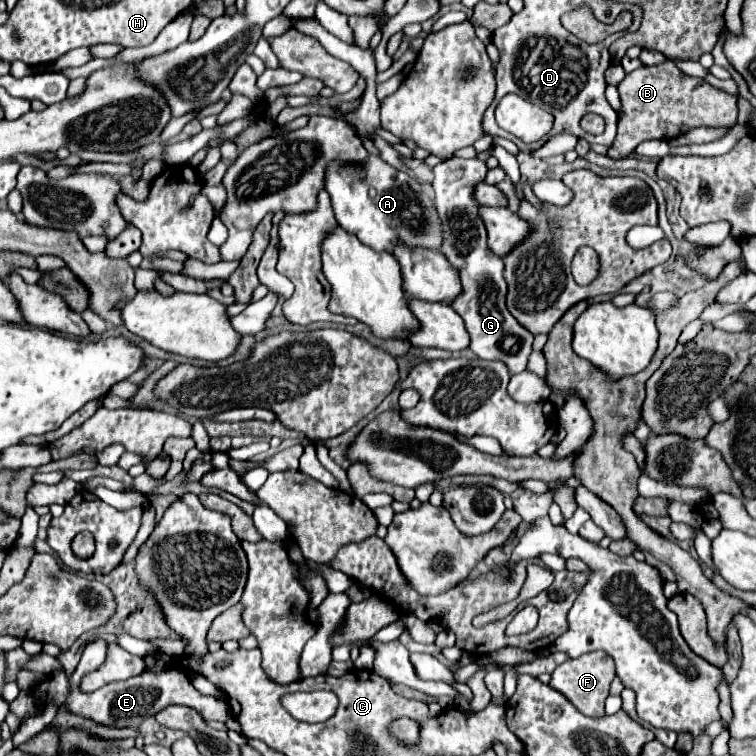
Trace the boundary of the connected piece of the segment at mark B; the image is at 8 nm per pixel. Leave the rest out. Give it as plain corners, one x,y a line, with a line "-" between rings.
670,60
660,66
642,66
624,76
618,84
620,90
620,114
618,136
614,148
608,148
608,156
622,158
634,148
652,138
678,138
696,126
734,126
738,118
738,98
720,88
710,86
702,78
682,74

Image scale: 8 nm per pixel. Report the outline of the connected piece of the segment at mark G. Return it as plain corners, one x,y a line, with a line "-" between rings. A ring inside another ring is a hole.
452,158
434,166
434,202
442,222
446,224
446,244
442,244
442,254
448,256
450,264
460,270
462,286
466,288
466,292
462,292
452,306
466,320
466,328
470,332
470,350
482,360
500,360
506,364
510,374
518,374
526,370
534,336
506,308
506,282
502,278
504,264
500,256
490,252
484,224
478,220
478,204
470,196
474,184
482,182
486,172
488,166
480,158

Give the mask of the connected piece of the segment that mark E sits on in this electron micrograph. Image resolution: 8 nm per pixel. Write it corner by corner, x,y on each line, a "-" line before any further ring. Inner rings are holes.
106,640
90,642
86,646
86,650
82,654
82,660
80,660
70,680
66,680
64,670
62,672
54,672
42,684
38,684
38,688
34,688
34,696
40,700
40,704
48,704
48,702
66,704
72,712
78,712
78,714
90,716
90,718
94,718
98,722
114,724
114,726
138,726
144,718
154,716
156,712
160,712
162,708
166,708
170,704
182,704
182,706
196,708
206,722
208,720
227,722
232,718
227,702
220,702
214,696
200,694
192,686
188,674
182,668
178,668
178,666
166,668
160,674
142,672
138,676
132,676
130,680
116,680
116,682
108,682
106,686
102,686
102,688
98,688
94,692
82,692
80,690
80,682
82,682
83,676
93,671
93,669
98,669
104,663
106,652
108,652
108,642

